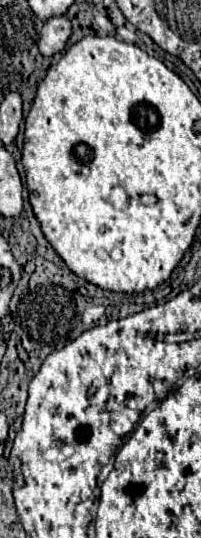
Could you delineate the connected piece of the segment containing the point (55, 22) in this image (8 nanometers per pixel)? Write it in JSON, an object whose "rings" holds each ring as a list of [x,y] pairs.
{"rings":[[[65,16],[49,18],[45,22],[41,34],[39,34],[39,40],[37,40],[39,52],[45,58],[51,58],[51,56],[59,54],[65,48],[69,36],[71,36],[71,22]]]}

